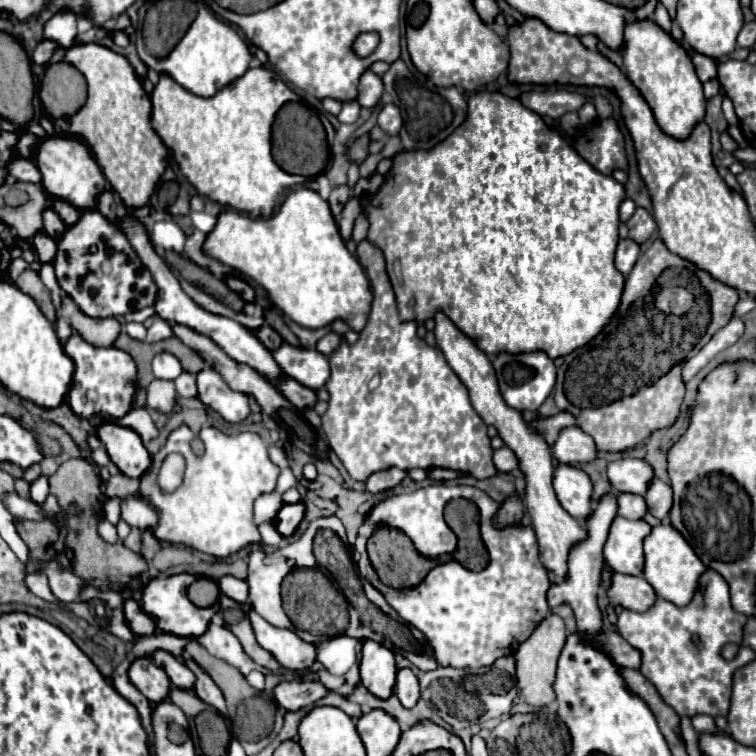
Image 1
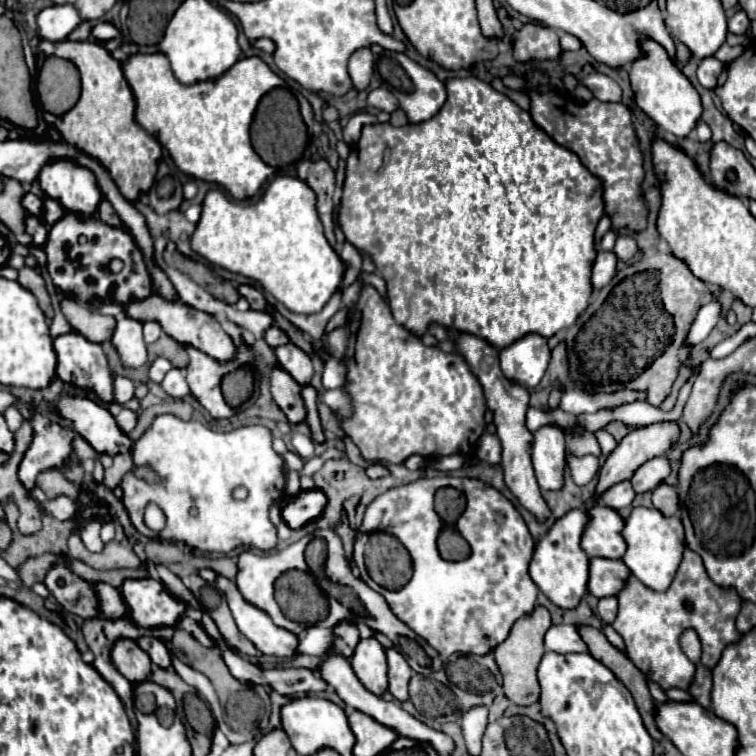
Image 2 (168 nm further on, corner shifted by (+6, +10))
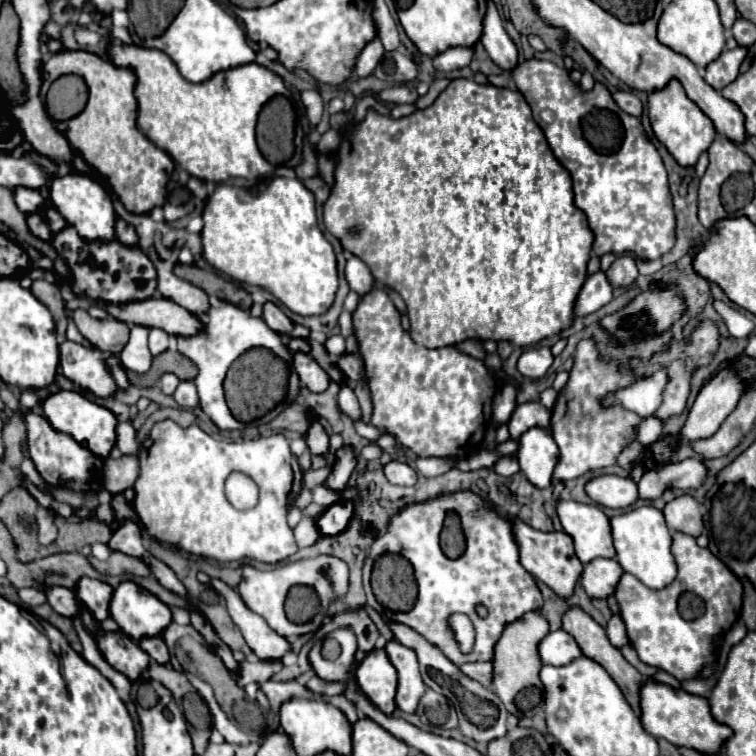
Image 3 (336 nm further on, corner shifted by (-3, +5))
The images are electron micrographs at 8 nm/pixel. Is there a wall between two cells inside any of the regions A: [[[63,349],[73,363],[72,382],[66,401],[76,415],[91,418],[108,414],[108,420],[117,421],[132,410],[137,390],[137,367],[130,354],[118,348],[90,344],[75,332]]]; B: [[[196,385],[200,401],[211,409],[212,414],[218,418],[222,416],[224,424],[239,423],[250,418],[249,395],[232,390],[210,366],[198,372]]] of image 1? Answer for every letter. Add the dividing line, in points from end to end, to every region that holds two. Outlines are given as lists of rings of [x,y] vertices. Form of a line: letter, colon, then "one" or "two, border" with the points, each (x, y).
A: one
B: one

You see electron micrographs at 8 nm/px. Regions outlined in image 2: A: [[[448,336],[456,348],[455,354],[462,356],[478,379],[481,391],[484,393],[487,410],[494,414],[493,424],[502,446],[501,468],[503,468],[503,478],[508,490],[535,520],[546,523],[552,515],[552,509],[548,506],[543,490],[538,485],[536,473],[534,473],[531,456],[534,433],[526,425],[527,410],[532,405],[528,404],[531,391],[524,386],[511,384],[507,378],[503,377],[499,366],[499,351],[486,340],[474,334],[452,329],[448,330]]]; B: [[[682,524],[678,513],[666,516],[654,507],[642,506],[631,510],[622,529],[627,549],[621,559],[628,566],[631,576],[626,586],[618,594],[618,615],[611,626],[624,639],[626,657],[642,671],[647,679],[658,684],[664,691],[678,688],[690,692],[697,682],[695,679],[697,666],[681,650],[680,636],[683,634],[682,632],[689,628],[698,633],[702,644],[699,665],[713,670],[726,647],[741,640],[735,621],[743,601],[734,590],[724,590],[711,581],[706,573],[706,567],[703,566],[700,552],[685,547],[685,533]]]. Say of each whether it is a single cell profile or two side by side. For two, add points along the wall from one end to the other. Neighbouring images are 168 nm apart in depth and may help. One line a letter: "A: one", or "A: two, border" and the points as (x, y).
A: one
B: two, border (686, 548), (671, 584), (665, 590), (652, 589), (631, 575)

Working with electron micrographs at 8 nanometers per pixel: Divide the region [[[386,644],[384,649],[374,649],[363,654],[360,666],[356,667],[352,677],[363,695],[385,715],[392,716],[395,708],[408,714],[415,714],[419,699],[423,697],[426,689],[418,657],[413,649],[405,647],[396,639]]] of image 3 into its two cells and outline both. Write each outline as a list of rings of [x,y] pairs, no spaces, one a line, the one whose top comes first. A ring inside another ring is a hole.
[[[393,639],[386,643],[384,650],[398,675],[395,695],[396,708],[408,714],[415,714],[419,699],[425,693],[426,685],[422,679],[418,657],[410,647],[405,647]]]
[[[374,649],[363,654],[360,666],[356,667],[352,677],[359,690],[377,709],[392,716],[396,708],[398,675],[384,649]]]

